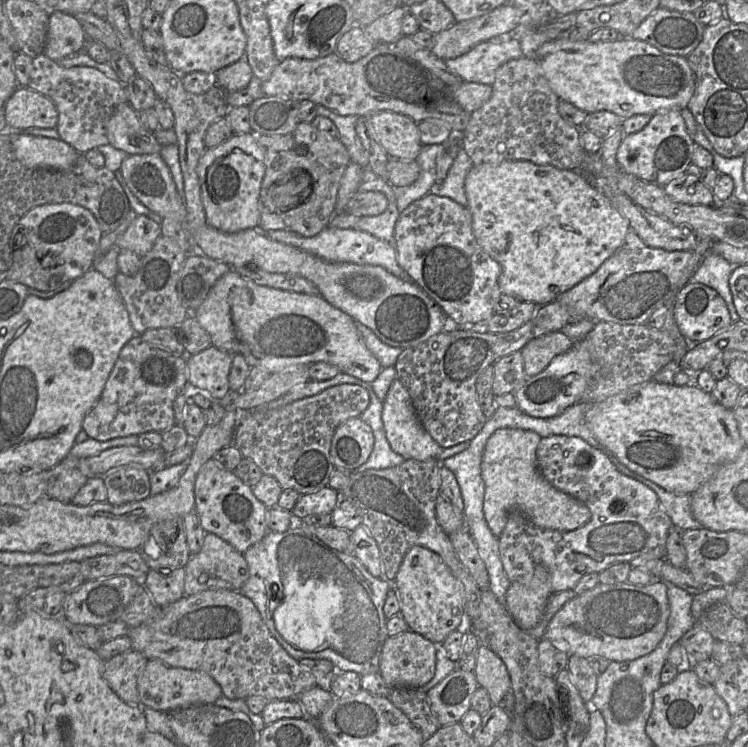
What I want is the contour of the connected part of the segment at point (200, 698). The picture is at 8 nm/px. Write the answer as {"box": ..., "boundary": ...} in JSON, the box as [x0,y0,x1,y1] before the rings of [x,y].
{"box":[137,659,222,712],"boundary":[[[148,659],[139,674],[137,689],[141,706],[154,710],[169,712],[195,704],[213,704],[220,696],[222,689],[207,673],[173,667],[160,660]]]}

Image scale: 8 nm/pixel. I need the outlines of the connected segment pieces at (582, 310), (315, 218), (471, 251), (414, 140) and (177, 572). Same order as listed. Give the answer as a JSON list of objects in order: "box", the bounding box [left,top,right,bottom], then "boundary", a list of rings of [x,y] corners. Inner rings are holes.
[{"box":[554,229,702,324],"boundary":[[[630,229],[622,245],[611,255],[592,275],[582,280],[579,284],[571,288],[570,290],[560,294],[554,301],[559,302],[568,312],[572,315],[573,319],[589,319],[595,322],[608,322],[618,324],[646,324],[652,313],[668,303],[672,298],[675,298],[677,292],[682,289],[687,283],[692,281],[692,276],[699,267],[702,256],[695,251],[666,251],[663,249],[652,248],[647,246],[637,233]]]},{"box":[256,122,351,237],"boundary":[[[300,122],[294,131],[285,135],[256,136],[266,158],[266,172],[260,193],[260,225],[257,229],[262,232],[286,230],[303,237],[316,236],[329,226],[335,214],[340,185],[351,162],[347,148],[339,138],[334,138],[307,122]],[[293,171],[306,171],[311,175],[311,195],[288,212],[270,212],[266,207],[267,192],[275,182],[291,175]]]},{"box":[394,193,502,326],"boundary":[[[429,193],[399,213],[394,238],[400,267],[448,317],[457,324],[482,326],[493,316],[494,306],[502,295],[498,285],[501,267],[478,244],[473,233],[472,215],[468,207],[448,197]]]},{"box":[368,111,421,161],"boundary":[[[380,111],[368,117],[373,131],[390,158],[415,161],[421,147],[417,123],[408,116]]]},{"box":[144,567,184,607],"boundary":[[[184,567],[159,568],[160,572],[150,569],[145,577],[144,586],[155,604],[164,607],[178,601],[184,593]]]}]

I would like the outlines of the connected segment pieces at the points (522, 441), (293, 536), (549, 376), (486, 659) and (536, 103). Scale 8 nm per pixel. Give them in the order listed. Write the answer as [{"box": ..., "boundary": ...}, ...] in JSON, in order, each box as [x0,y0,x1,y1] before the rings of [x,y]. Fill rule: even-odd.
[{"box":[481,428,591,537],"boundary":[[[500,428],[487,440],[481,462],[481,476],[485,484],[483,513],[496,537],[502,533],[509,513],[515,510],[540,528],[559,531],[578,529],[591,518],[584,503],[555,488],[540,473],[536,450],[541,438],[530,430]]]},{"box":[239,525,393,676],"boundary":[[[293,525],[285,532],[269,531],[260,541],[249,547],[244,553],[244,558],[249,568],[249,578],[239,590],[244,596],[248,597],[258,609],[262,620],[269,629],[270,633],[280,643],[280,645],[297,661],[304,658],[327,659],[332,662],[337,672],[356,672],[360,676],[369,673],[379,673],[380,655],[385,640],[388,638],[386,617],[383,606],[387,593],[393,587],[392,582],[383,578],[372,576],[364,565],[349,551],[338,551],[321,541],[315,535],[305,532],[300,526]],[[277,584],[279,589],[276,594],[272,593],[272,585]]]},{"box":[513,342,592,418],"boundary":[[[575,342],[565,353],[556,356],[539,374],[527,377],[513,395],[516,406],[535,418],[551,418],[584,399],[592,379],[592,360],[583,342]]]},{"box":[473,645,511,705],"boundary":[[[480,645],[473,671],[478,685],[489,694],[492,705],[499,705],[511,690],[509,673],[501,658],[489,647]]]},{"box":[462,56,587,172],"boundary":[[[521,56],[495,73],[491,97],[470,113],[462,134],[462,148],[473,165],[529,161],[558,169],[583,172],[587,152],[581,143],[583,127],[566,122],[558,111],[560,98],[550,87],[535,58]]]}]

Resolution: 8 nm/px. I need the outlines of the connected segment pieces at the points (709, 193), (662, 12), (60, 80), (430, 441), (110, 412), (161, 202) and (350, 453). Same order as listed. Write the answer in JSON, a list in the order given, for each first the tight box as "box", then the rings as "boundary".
[{"box":[664,173,720,206],"boundary":[[[684,173],[668,182],[664,191],[674,201],[688,205],[715,206],[720,204],[713,190],[709,189],[699,177]]]},{"box":[631,6,705,57],"boundary":[[[660,6],[639,25],[631,37],[645,41],[666,54],[688,57],[701,42],[704,30],[705,25],[697,20],[694,13],[669,10]]]},{"box":[28,53,127,153],"boundary":[[[43,53],[32,58],[28,88],[48,97],[58,113],[56,130],[61,140],[78,153],[108,145],[108,122],[116,107],[127,102],[126,91],[119,81],[112,80],[95,68],[76,66],[64,68]]]},{"box":[382,378,443,460],"boundary":[[[398,378],[391,383],[382,405],[383,426],[387,440],[395,453],[401,455],[405,460],[438,460],[443,447],[430,436],[421,424],[410,396]]]},{"box":[82,335,188,441],"boundary":[[[135,335],[121,349],[99,400],[83,420],[82,430],[98,441],[167,431],[176,424],[174,400],[188,387],[186,357],[176,356]]]},{"box":[120,154,185,224],"boundary":[[[160,154],[128,155],[122,162],[120,171],[131,192],[143,205],[161,217],[170,217],[181,224],[185,223],[185,196],[179,196],[170,169]]]},{"box":[330,417,374,470],"boundary":[[[360,417],[346,420],[337,427],[332,438],[330,453],[334,468],[354,470],[370,457],[374,436],[370,426]]]}]

